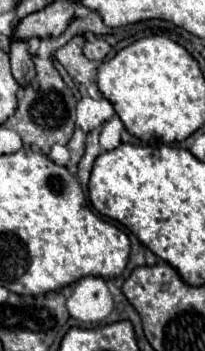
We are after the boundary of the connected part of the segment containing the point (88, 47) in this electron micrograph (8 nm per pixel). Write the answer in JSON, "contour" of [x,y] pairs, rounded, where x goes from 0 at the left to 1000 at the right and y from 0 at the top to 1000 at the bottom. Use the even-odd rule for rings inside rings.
{"contour":[[[507,114],[410,125],[410,160],[439,165],[439,171],[507,171],[527,148],[537,148],[537,125],[507,120]]]}

